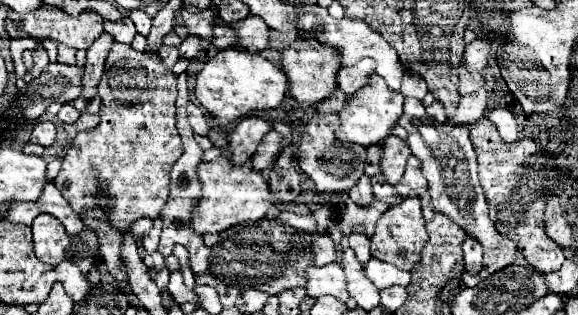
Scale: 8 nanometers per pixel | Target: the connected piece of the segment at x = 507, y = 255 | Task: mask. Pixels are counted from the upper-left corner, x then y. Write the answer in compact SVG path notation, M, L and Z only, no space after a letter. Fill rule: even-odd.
M409 96L405 98L403 116L399 118L399 124L401 126L407 124L407 130L409 130L407 144L413 148L413 154L419 156L419 160L421 160L421 170L425 172L425 178L427 178L433 210L441 212L443 216L449 216L449 220L455 220L457 226L465 228L467 236L475 238L483 246L483 270L479 272L479 276L487 278L487 276L503 270L505 266L511 266L515 262L517 246L509 238L501 236L489 218L487 202L485 202L483 190L477 180L477 162L475 162L473 144L469 140L469 130L451 126L451 124L441 124L441 126L429 124L423 104L417 98L409 98ZM405 112L407 112L407 116L405 116ZM423 126L435 128L437 136L441 136L439 144L425 142L425 138L421 134Z

